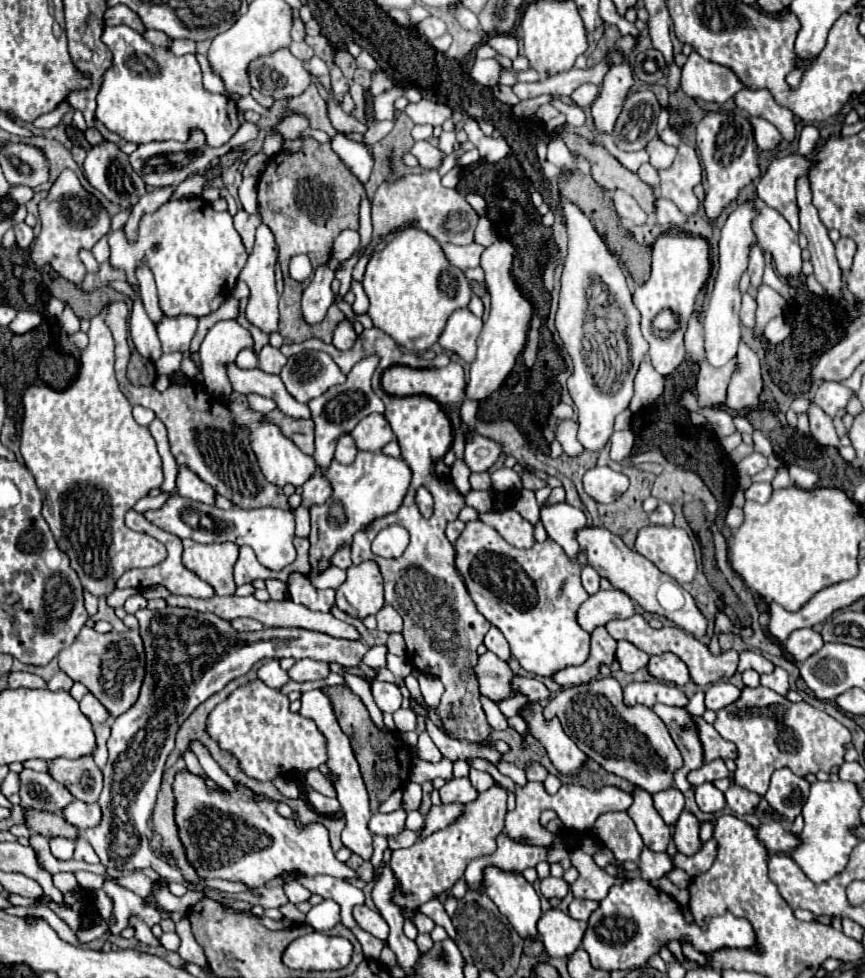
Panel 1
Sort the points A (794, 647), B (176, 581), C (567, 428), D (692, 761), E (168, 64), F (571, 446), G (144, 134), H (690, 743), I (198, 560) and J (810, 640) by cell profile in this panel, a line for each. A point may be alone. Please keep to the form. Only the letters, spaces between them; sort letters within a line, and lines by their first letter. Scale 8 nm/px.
A J
B
C F
D H
E G
I

